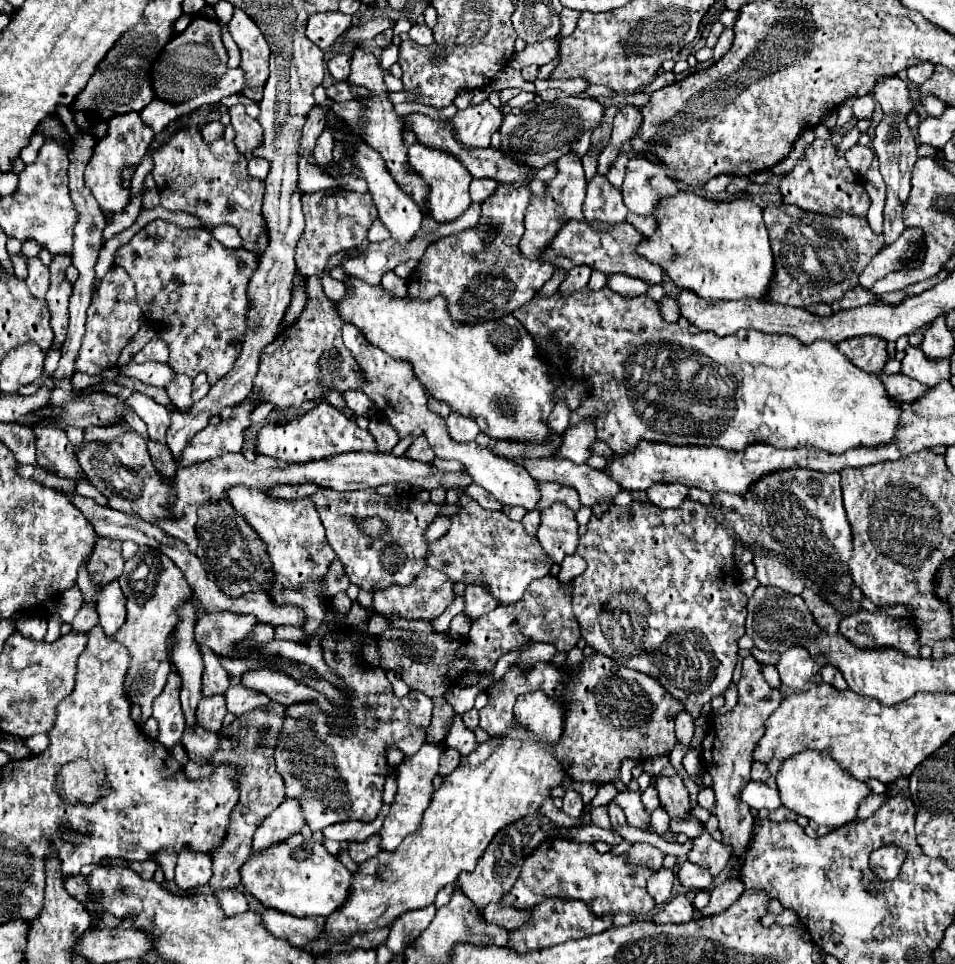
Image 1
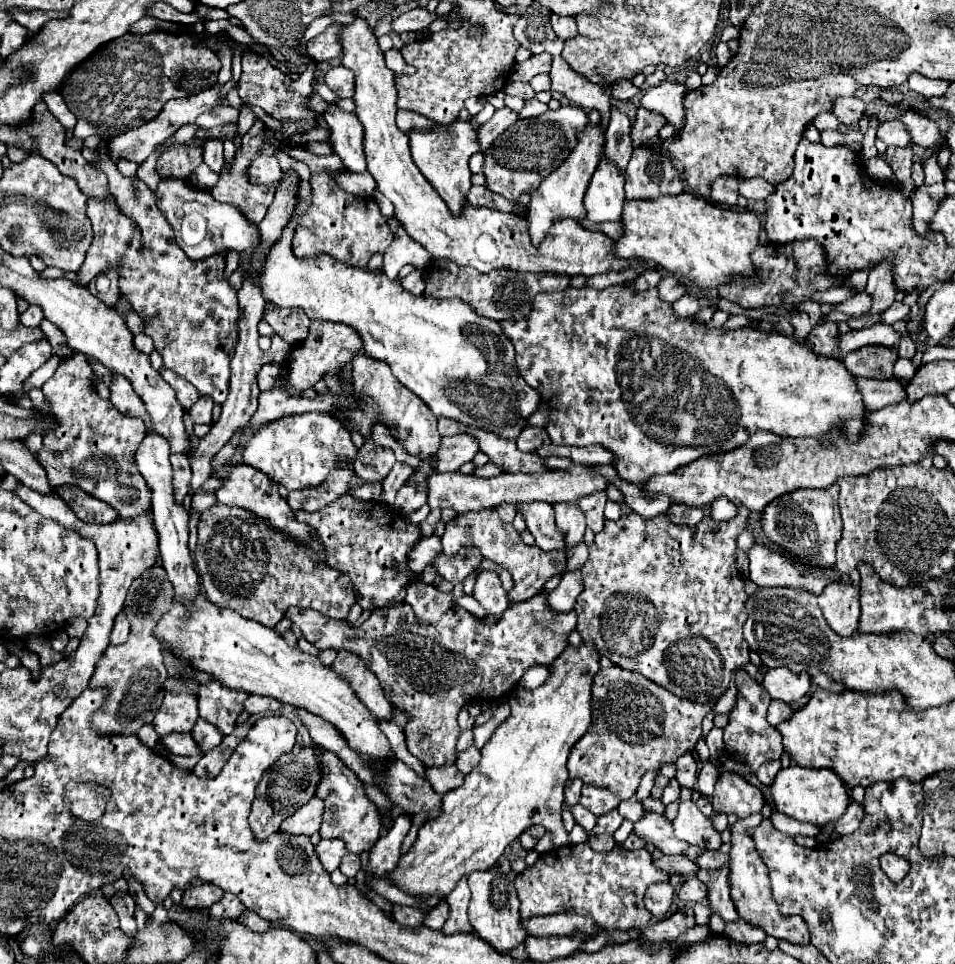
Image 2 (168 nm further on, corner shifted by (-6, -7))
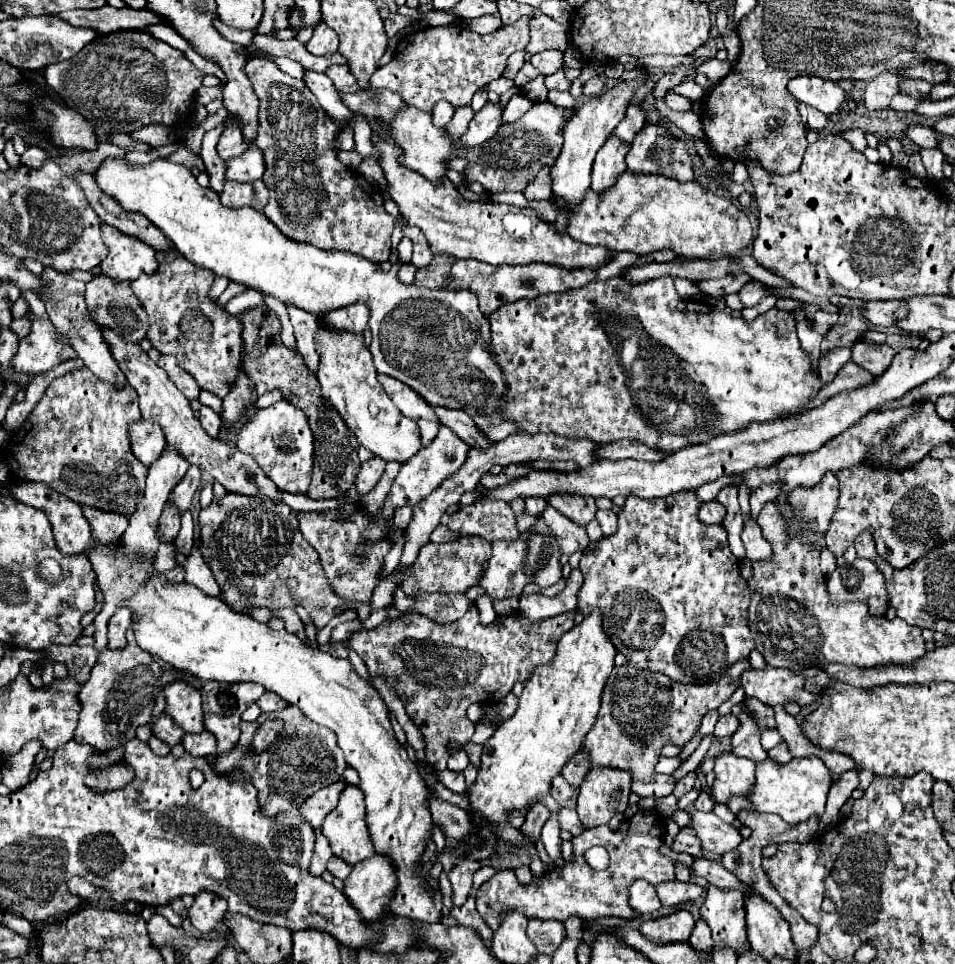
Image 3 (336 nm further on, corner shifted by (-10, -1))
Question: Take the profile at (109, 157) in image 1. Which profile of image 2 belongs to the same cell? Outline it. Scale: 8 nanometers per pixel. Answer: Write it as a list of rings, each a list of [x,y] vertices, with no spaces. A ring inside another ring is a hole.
[[[114,197],[108,199],[108,201],[88,199],[88,219],[94,227],[94,241],[92,241],[92,247],[86,255],[86,261],[84,261],[82,269],[78,271],[78,277],[80,277],[82,285],[88,285],[94,277],[98,277],[100,273],[104,273],[108,269],[120,269],[120,261],[124,257],[124,251],[134,237],[134,223],[122,211],[118,211],[118,205],[116,205]]]

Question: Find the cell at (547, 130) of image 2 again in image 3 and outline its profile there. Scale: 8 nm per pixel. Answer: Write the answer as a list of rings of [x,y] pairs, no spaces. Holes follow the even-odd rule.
[[[550,101],[534,103],[522,119],[510,125],[502,125],[490,141],[464,153],[464,157],[470,161],[470,165],[464,169],[466,179],[482,183],[490,193],[524,191],[526,185],[536,179],[542,167],[556,163],[562,151],[562,129],[572,115],[572,109],[552,105]]]

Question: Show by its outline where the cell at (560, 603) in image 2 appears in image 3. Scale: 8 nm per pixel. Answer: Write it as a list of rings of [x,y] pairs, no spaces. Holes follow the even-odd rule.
[[[572,569],[570,577],[566,579],[566,589],[556,597],[544,595],[522,595],[520,597],[520,611],[528,615],[528,619],[546,619],[550,615],[558,615],[564,611],[576,609],[576,595],[582,587],[582,573],[580,569]]]

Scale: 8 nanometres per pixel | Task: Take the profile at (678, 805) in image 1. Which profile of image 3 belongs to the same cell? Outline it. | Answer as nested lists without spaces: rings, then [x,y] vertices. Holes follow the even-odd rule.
[[[692,811],[690,813],[690,827],[696,831],[702,849],[712,851],[712,853],[726,853],[740,843],[740,833],[728,823],[722,823],[714,813],[704,813],[704,811]]]

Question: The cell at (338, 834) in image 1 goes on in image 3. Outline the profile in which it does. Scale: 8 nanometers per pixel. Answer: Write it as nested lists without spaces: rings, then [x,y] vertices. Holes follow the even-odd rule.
[[[318,835],[316,837],[316,847],[314,847],[314,857],[312,857],[312,865],[310,865],[310,873],[314,875],[322,875],[326,871],[326,863],[330,861],[332,857],[332,847],[330,843],[326,841],[324,835]]]

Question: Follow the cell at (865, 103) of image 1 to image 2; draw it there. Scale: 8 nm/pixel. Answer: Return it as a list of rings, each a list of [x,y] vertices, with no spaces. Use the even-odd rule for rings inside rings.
[[[836,97],[832,113],[838,117],[840,123],[852,125],[852,123],[860,121],[860,117],[864,115],[864,107],[866,107],[864,101],[856,99],[856,97]]]

